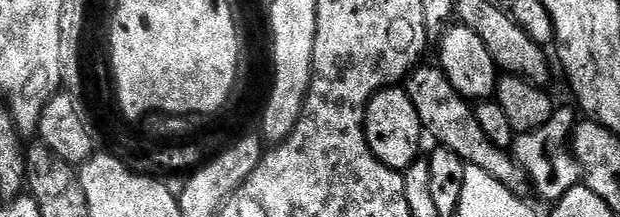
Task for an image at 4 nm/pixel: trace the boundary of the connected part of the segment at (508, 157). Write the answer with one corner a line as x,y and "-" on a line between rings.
421,64
410,70
408,78
403,83
405,95
411,100
411,104
415,104
415,112
419,112
422,131
428,137
430,134
437,146
447,147
468,165
483,168
487,176
495,176
495,180
499,180
499,184
506,186
512,194
528,199
531,187
524,168
518,164
509,150
501,150
495,144
491,144
491,140
487,140
483,128
479,128
474,107
453,87
451,80
447,80
440,65
425,65

